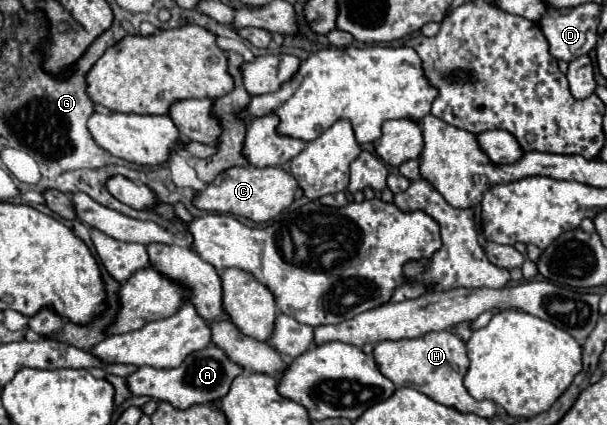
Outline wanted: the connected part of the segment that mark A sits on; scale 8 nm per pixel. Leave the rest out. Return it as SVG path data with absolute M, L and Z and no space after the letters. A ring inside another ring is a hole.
M209 345L207 349L201 349L199 353L191 353L183 365L175 369L151 369L151 367L141 367L133 375L125 379L127 389L133 395L149 395L157 401L169 401L177 409L187 409L197 403L217 403L227 391L231 381L241 375L243 369L235 365L223 349Z

